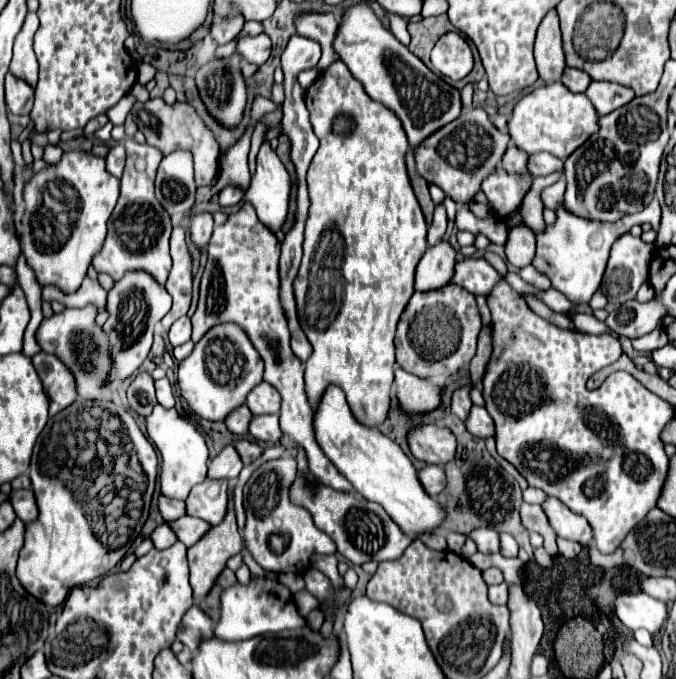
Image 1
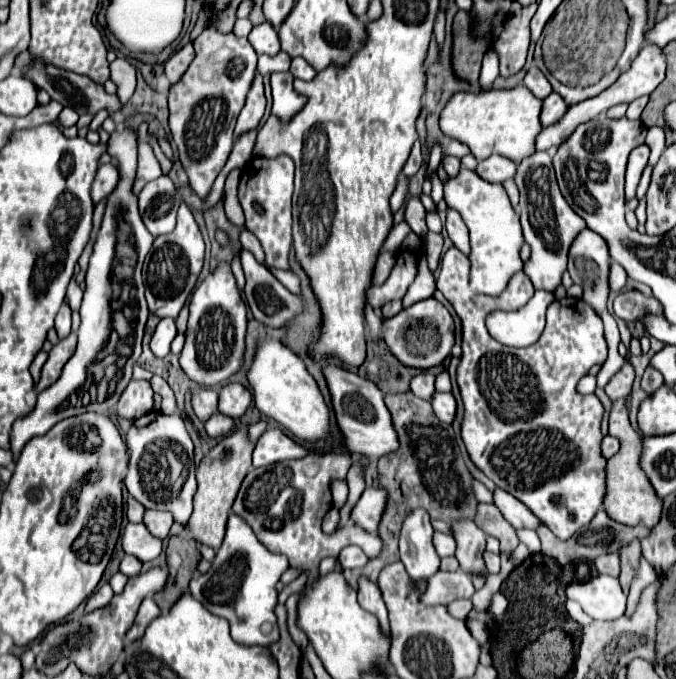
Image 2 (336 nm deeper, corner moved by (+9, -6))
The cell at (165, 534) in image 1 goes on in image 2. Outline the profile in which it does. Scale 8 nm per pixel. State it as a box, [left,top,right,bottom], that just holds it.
[120,555,142,577]

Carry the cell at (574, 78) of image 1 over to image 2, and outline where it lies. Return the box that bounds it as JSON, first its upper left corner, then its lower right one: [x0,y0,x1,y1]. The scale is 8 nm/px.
[524,67,552,99]

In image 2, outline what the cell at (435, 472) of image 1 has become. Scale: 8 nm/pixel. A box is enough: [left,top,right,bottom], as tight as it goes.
[350,489,388,533]

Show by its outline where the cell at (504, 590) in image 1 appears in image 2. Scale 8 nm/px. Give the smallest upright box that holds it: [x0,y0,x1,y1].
[448,599,472,619]

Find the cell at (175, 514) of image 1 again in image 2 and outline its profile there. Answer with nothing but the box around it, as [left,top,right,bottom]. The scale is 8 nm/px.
[126,497,146,523]

